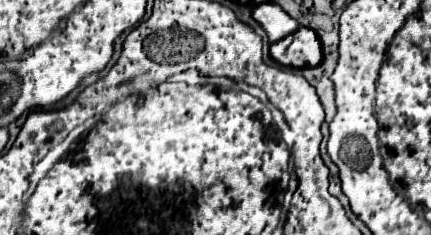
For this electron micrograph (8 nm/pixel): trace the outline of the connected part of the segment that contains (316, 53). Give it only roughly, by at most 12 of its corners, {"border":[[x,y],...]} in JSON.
{"border":[[300,26],[270,44],[284,66],[314,68],[322,60],[316,32]]}

